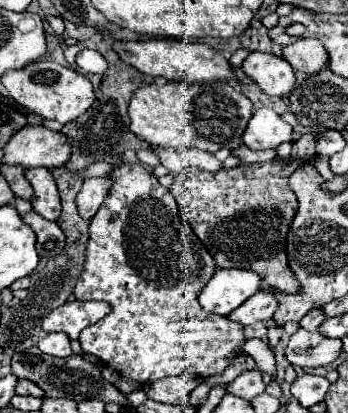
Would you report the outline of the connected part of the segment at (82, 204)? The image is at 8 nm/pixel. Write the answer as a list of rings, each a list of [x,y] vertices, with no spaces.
[[[95,177],[95,179],[85,179],[83,181],[83,187],[77,193],[75,201],[77,201],[77,211],[85,221],[95,217],[97,209],[105,201],[105,195],[107,195],[109,187],[111,187],[109,177]]]

